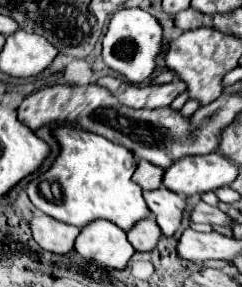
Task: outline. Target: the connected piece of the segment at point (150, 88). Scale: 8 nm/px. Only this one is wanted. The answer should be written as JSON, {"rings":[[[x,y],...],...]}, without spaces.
{"rings":[[[103,76],[97,80],[99,86],[107,88],[123,106],[129,108],[161,108],[169,106],[173,98],[183,92],[187,86],[181,80],[173,80],[169,84],[147,84],[135,86],[115,76]]]}

